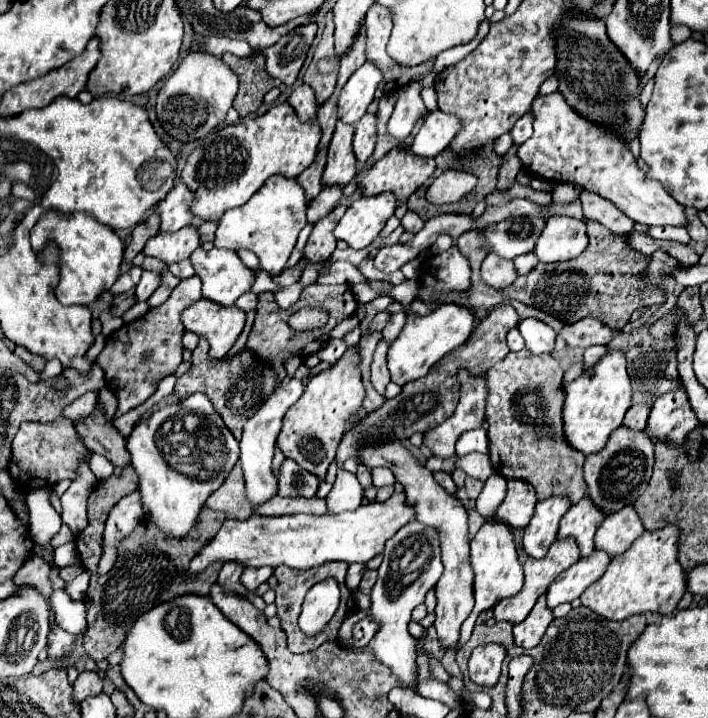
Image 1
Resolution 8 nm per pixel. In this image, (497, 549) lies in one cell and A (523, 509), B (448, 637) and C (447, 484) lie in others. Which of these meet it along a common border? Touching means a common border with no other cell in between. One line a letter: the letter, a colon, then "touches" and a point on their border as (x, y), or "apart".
A: touches (502, 522)
B: touches (472, 593)
C: apart

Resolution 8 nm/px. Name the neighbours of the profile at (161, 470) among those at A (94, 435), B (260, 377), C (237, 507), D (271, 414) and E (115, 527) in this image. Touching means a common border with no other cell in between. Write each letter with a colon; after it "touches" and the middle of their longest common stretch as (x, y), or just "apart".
A: touches (129, 452)
B: touches (215, 410)
C: touches (223, 482)
D: touches (239, 450)
E: touches (141, 502)

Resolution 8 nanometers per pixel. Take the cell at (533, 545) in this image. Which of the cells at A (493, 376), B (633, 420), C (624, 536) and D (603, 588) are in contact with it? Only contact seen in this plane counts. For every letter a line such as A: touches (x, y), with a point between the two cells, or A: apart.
A: touches (557, 495)
B: apart
C: apart
D: apart

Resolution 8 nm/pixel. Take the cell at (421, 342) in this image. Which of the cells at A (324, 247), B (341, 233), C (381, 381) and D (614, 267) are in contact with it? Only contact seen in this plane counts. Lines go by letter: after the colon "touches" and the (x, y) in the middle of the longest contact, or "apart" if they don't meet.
A: apart
B: apart
C: touches (385, 363)
D: touches (458, 304)

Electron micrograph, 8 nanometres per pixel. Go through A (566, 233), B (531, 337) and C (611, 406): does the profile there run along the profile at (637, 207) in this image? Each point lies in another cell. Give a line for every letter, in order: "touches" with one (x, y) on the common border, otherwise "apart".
A: apart
B: apart
C: apart

